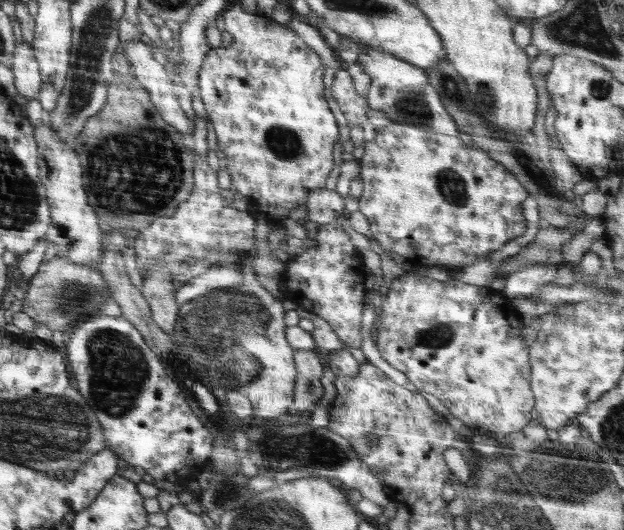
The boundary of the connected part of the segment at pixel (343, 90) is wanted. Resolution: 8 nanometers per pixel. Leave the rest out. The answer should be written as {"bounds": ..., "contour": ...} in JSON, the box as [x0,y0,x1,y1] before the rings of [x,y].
{"bounds":[331,68,368,148],"contour":[[[346,68],[335,72],[331,92],[348,121],[350,138],[355,148],[363,145],[365,143],[363,123],[368,122],[366,114],[368,104],[367,100],[356,92],[352,77]]]}

